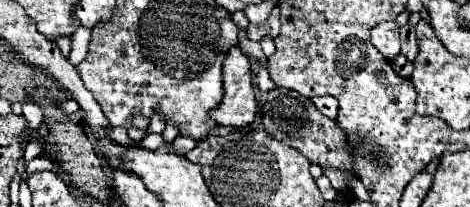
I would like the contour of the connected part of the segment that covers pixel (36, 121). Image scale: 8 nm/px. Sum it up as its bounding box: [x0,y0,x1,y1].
[22,104,44,146]

